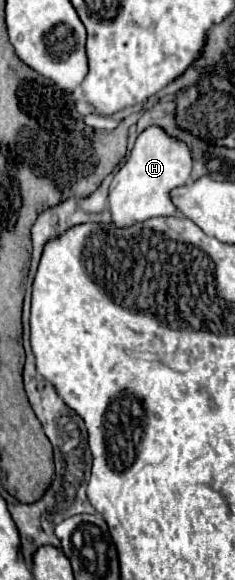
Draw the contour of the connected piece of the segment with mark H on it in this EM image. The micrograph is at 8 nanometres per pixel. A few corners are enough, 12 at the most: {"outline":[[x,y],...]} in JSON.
{"outline":[[152,125],[108,195],[112,225],[178,215],[190,181],[184,143]]}

